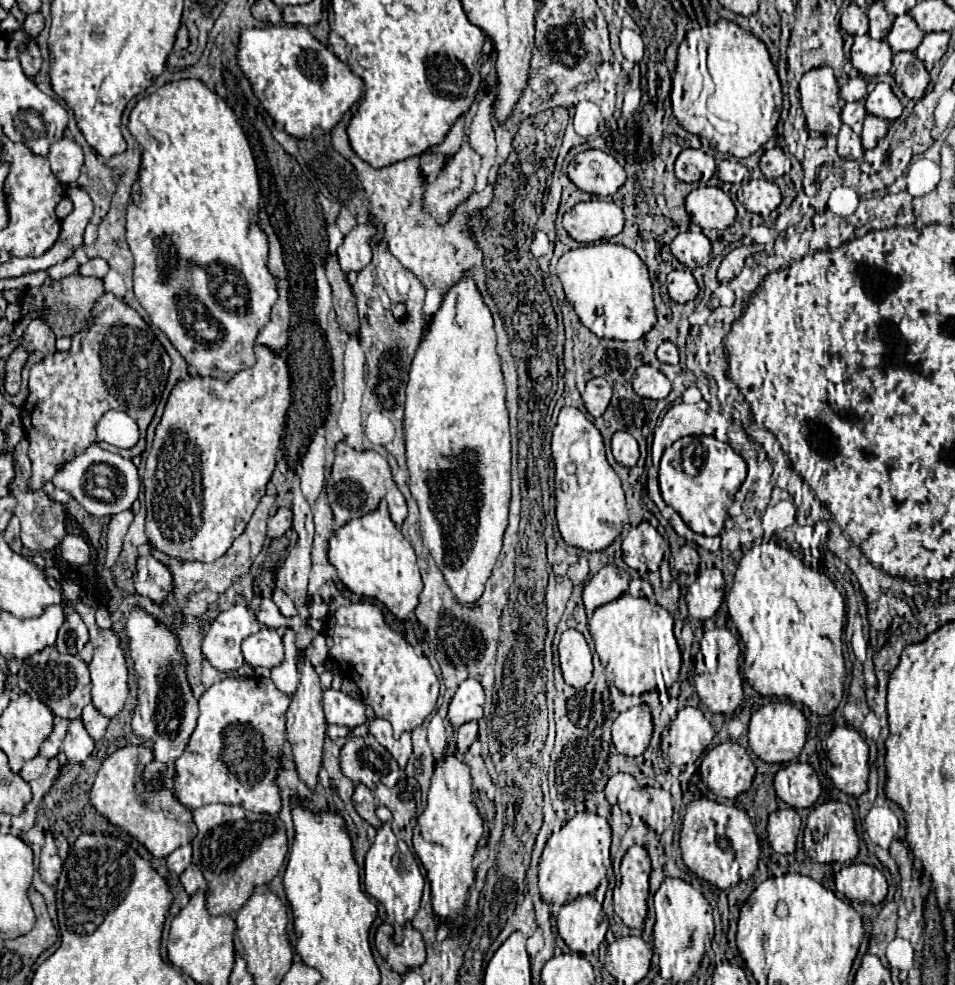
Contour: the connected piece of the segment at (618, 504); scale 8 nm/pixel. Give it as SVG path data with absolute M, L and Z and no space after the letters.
M562 408L552 432L552 458L555 464L555 515L564 542L588 552L608 548L614 538L620 536L628 518L628 508L620 478L606 460L602 436L578 408Z

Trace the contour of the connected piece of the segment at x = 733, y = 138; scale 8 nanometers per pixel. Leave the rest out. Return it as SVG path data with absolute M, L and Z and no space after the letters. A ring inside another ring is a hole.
M718 18L718 22L712 24L708 31L702 28L688 31L684 40L690 46L690 56L686 56L680 64L686 64L692 74L700 74L702 78L700 82L692 78L688 90L682 92L682 80L678 80L673 73L670 99L675 118L688 132L698 136L702 150L718 150L722 154L728 152L734 158L752 156L775 133L782 112L784 94L766 44L762 44L762 40L758 40L752 32L746 32L726 18ZM704 32L710 36L710 48Z

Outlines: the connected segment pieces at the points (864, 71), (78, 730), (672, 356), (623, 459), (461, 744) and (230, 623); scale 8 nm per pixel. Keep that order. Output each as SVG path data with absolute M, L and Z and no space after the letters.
M864 34L854 38L850 60L862 76L880 76L888 74L892 66L892 50L888 42Z
M81 718L71 720L68 732L62 742L60 766L82 764L94 750L94 740L82 726Z
M662 342L658 346L658 352L656 352L658 360L660 362L666 362L666 364L678 364L678 348L672 344L672 342Z
M616 432L612 436L612 454L614 460L622 466L634 466L638 462L638 442L630 432Z
M466 722L458 728L458 740L456 740L456 746L458 746L458 752L462 750L468 750L468 746L478 738L478 724L476 722Z
M236 604L230 610L218 614L218 618L210 624L202 640L202 654L216 670L232 674L244 662L240 652L242 640L258 630L260 626L256 614L248 606Z

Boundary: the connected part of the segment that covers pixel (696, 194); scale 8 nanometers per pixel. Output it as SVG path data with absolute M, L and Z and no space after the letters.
M696 188L690 192L686 212L700 228L728 228L736 218L732 200L720 188Z

